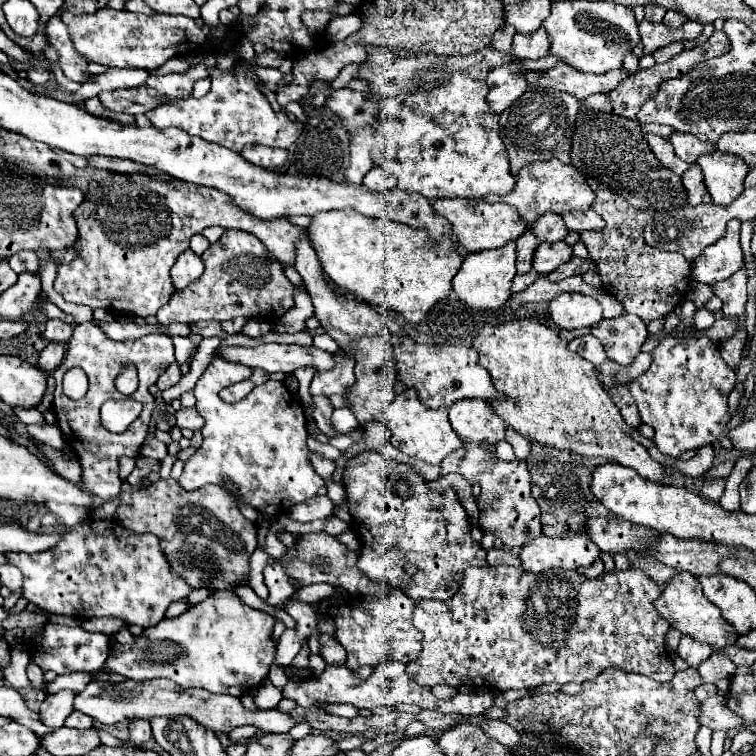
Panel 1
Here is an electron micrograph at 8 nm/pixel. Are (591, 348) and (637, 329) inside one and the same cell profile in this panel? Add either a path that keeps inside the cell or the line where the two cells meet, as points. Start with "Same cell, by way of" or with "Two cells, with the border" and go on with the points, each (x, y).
Two cells, with the border (589, 333), (592, 333), (602, 343), (602, 346), (604, 346), (604, 350), (606, 351), (607, 357), (609, 359)

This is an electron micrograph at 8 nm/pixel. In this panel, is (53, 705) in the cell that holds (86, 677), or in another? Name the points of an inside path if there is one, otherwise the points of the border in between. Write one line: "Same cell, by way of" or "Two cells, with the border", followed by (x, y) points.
Two cells, with the border (47, 695), (57, 694), (62, 690), (71, 690), (72, 692), (75, 692), (75, 694)

